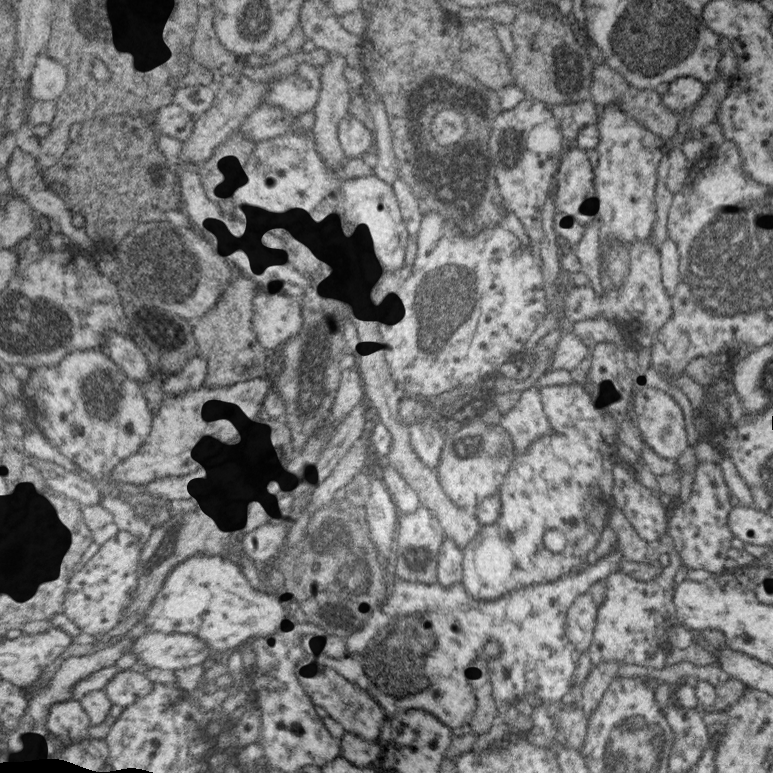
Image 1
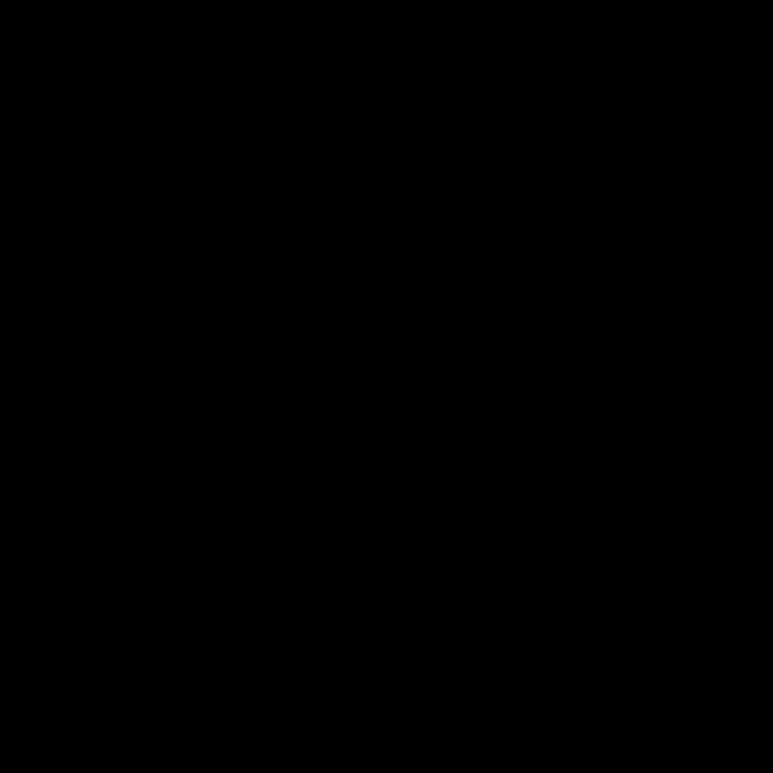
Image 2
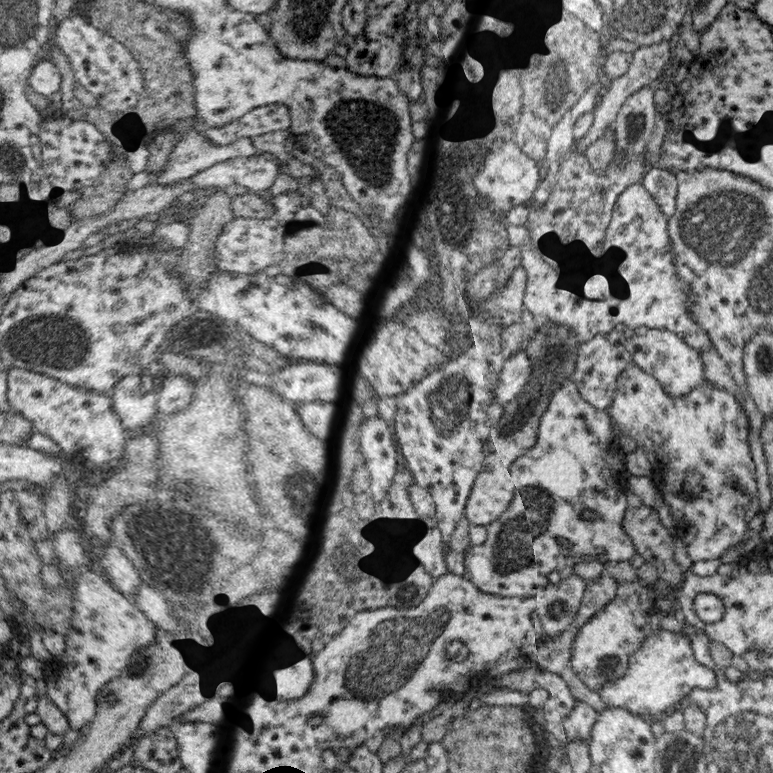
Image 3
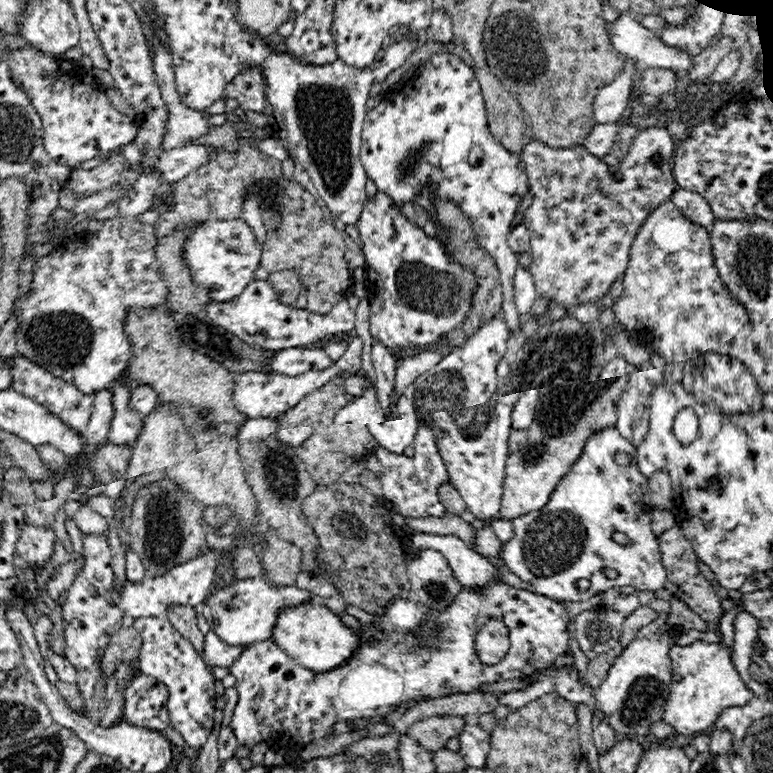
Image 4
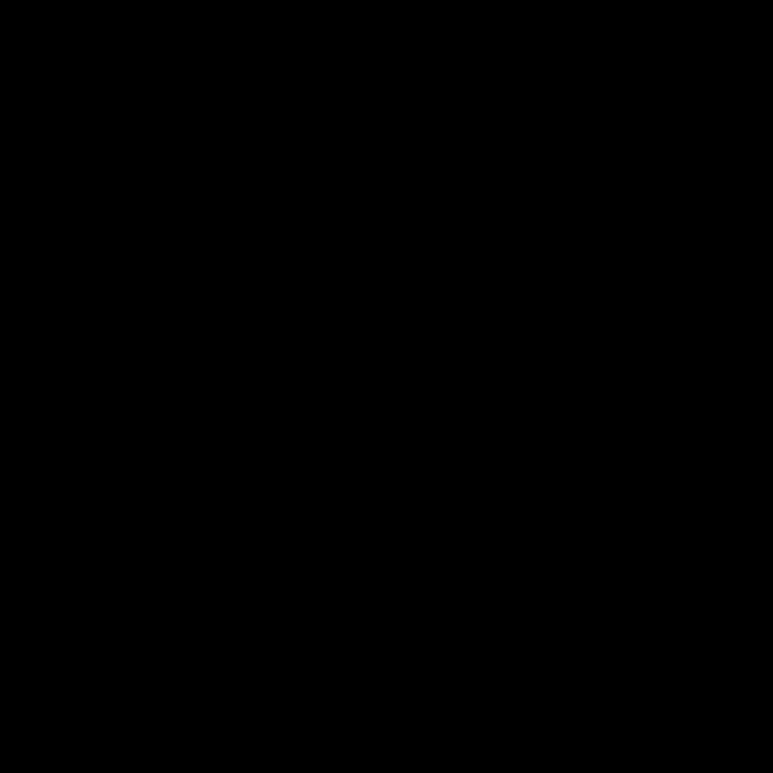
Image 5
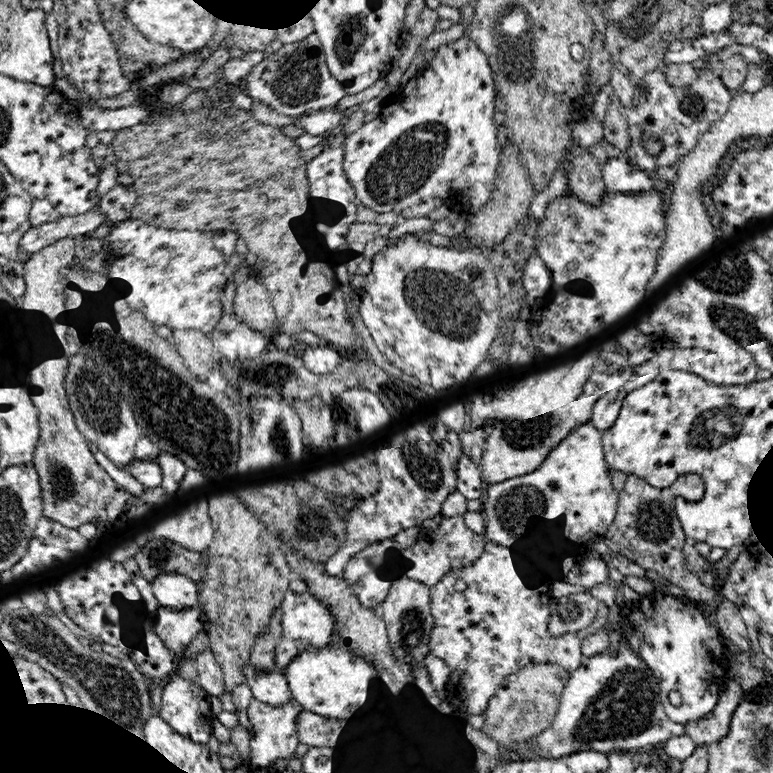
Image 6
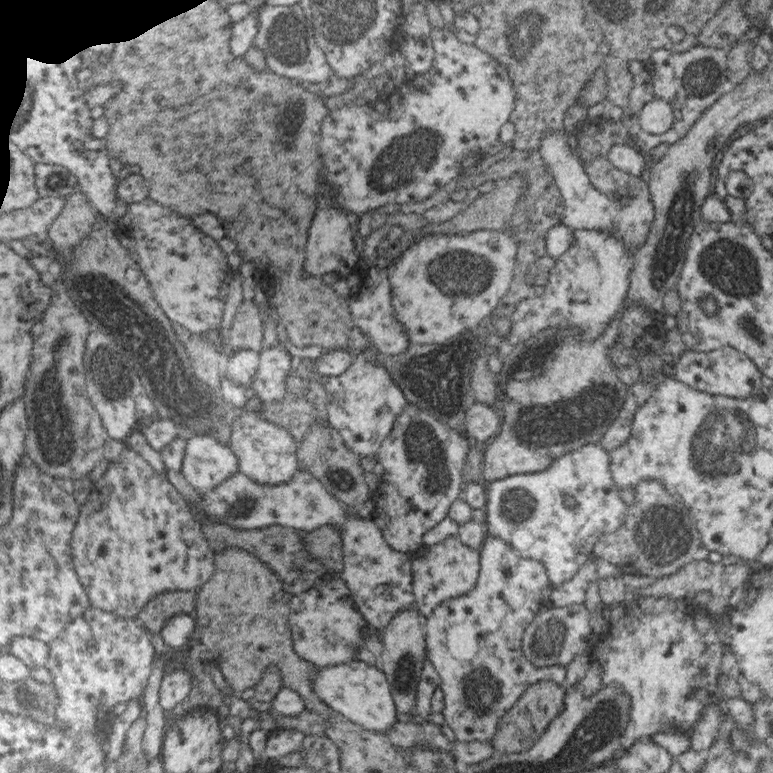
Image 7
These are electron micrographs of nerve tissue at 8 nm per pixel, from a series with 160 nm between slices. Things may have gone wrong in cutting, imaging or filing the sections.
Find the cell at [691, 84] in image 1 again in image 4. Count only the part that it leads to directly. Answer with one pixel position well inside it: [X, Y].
[585, 214]

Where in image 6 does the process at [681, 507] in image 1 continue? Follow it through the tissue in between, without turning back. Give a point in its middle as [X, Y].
[671, 426]

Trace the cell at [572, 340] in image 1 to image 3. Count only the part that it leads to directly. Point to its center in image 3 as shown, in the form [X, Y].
[517, 373]

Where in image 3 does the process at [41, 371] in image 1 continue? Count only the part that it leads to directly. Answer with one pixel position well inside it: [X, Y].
[77, 419]

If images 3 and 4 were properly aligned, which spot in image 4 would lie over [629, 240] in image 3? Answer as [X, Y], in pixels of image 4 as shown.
[648, 262]

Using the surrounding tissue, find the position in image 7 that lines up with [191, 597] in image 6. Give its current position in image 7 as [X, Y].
[195, 627]

